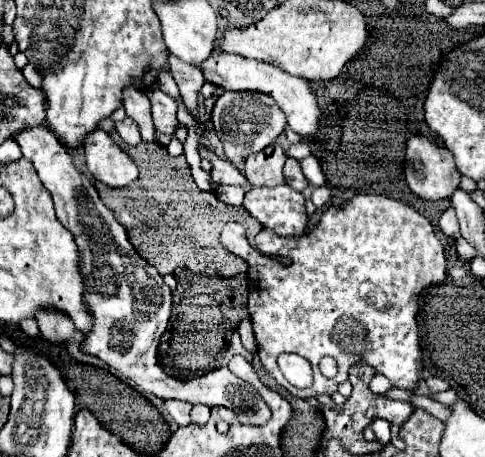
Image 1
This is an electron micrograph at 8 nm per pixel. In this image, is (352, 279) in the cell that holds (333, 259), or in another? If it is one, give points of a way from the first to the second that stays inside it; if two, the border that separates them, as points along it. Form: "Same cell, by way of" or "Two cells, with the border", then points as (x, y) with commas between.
Same cell, by way of (360, 266)

